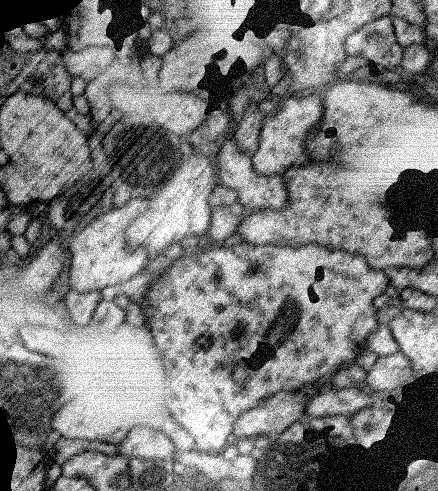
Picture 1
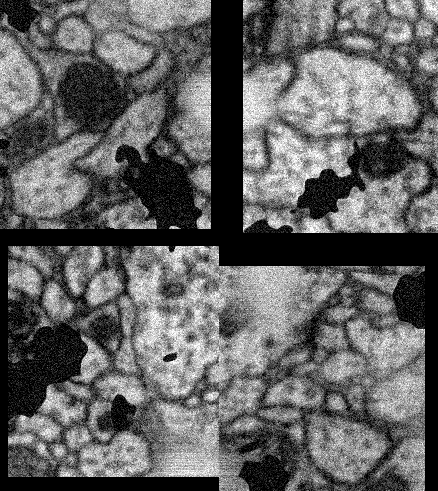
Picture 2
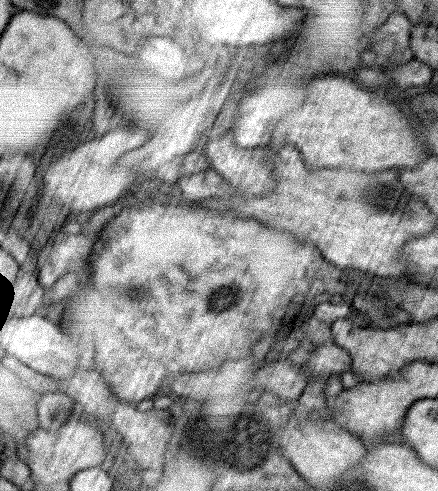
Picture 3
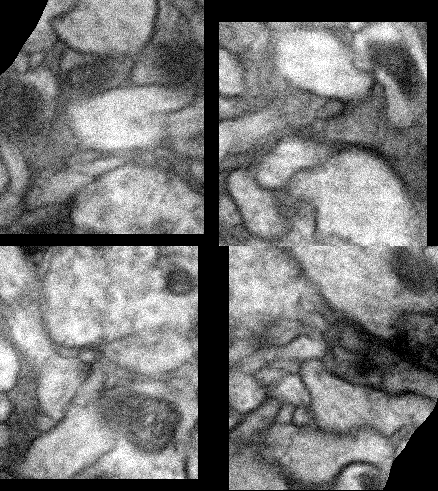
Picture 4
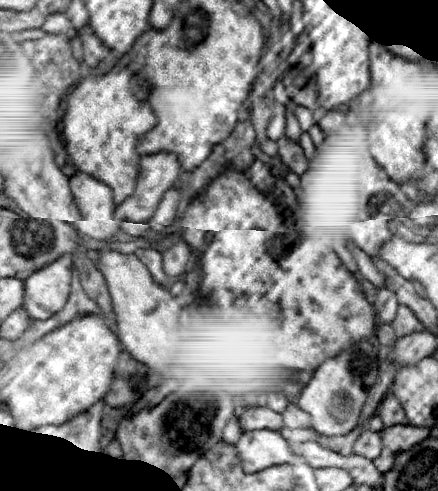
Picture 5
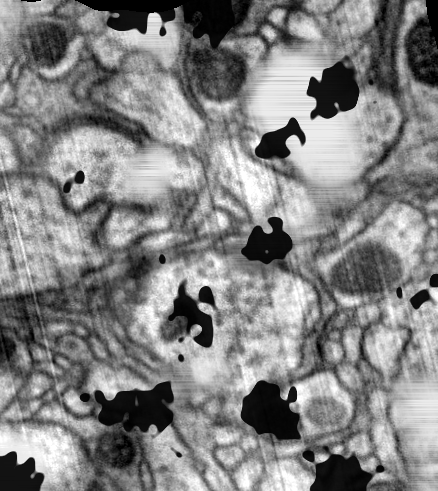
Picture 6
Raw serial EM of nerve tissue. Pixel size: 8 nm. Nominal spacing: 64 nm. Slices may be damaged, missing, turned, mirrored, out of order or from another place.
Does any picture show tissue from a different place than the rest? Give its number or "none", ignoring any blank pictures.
none

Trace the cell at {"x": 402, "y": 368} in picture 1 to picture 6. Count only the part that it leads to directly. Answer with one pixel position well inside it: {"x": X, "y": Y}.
{"x": 36, "y": 384}

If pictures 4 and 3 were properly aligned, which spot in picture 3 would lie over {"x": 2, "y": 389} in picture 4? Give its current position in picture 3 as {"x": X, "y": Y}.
{"x": 95, "y": 463}

